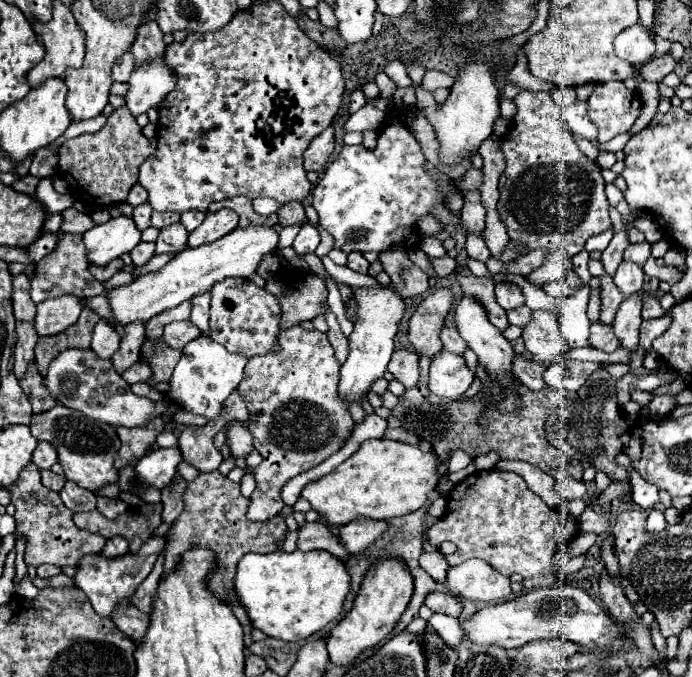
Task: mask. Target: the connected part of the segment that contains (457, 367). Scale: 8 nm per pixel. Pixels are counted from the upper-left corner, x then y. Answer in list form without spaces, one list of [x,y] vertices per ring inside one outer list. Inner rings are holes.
[[[440,351],[430,367],[428,389],[438,397],[456,401],[466,393],[472,379],[474,375],[466,367],[464,357],[448,351]]]

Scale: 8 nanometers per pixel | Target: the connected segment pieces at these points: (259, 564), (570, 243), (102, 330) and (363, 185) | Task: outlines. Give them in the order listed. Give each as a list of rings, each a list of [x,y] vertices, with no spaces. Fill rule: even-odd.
[[[328,551],[246,553],[238,563],[234,583],[252,627],[282,641],[302,641],[326,627],[342,613],[344,599],[350,593],[346,565]]]
[[[522,91],[514,103],[518,113],[512,119],[512,129],[502,139],[506,169],[498,185],[500,221],[506,225],[510,239],[524,245],[528,251],[546,249],[548,255],[552,255],[564,249],[568,255],[574,255],[584,249],[586,239],[604,233],[612,225],[608,215],[610,205],[604,193],[604,179],[600,177],[600,169],[578,149],[572,133],[560,121],[562,109],[556,105],[550,91]]]
[[[102,319],[92,335],[92,351],[96,353],[98,359],[110,359],[118,349],[118,343],[120,335],[112,327],[108,327],[108,323]]]
[[[394,107],[394,109],[392,109],[392,115],[394,115],[394,119],[378,131],[378,143],[376,143],[374,149],[366,149],[364,145],[344,145],[344,147],[340,149],[338,157],[330,163],[330,167],[328,167],[326,173],[324,173],[324,177],[318,181],[318,185],[316,185],[314,191],[312,191],[312,197],[314,197],[314,203],[312,203],[312,205],[314,205],[314,209],[316,209],[318,215],[320,215],[320,225],[334,237],[334,247],[336,247],[336,249],[342,249],[344,253],[352,253],[352,251],[376,251],[376,253],[384,253],[384,251],[390,251],[390,249],[414,249],[414,247],[418,247],[418,245],[420,245],[418,221],[420,221],[422,217],[430,215],[436,205],[440,205],[440,203],[446,201],[446,193],[444,193],[442,185],[426,171],[426,161],[428,161],[428,159],[426,159],[426,155],[422,153],[420,143],[418,143],[414,131],[412,131],[412,129],[404,123],[404,119],[402,119],[404,109],[402,109],[402,107]]]

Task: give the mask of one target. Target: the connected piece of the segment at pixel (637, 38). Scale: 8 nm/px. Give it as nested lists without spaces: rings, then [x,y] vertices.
[[[632,25],[614,39],[614,51],[620,59],[642,65],[654,57],[654,39],[648,37],[642,25]]]

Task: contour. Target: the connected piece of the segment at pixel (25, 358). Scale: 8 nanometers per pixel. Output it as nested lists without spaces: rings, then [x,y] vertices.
[[[16,323],[18,341],[14,347],[14,375],[22,379],[28,371],[28,365],[34,361],[34,347],[38,341],[38,333],[30,323]]]

